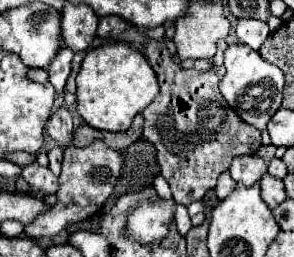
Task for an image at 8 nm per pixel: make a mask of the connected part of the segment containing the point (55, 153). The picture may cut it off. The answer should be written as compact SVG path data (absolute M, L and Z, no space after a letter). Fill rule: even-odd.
M53 147L47 155L49 155L49 169L51 169L55 175L59 175L59 171L61 171L61 161L63 161L63 149Z

